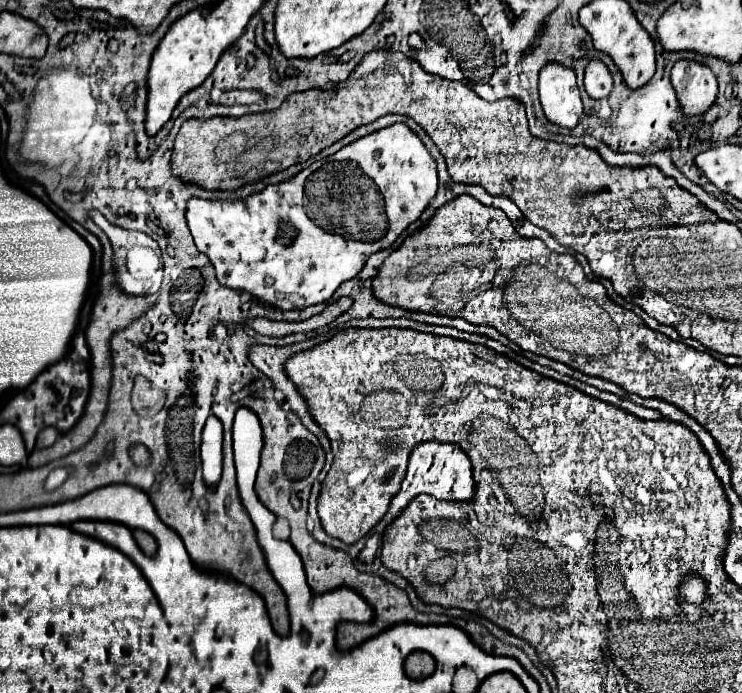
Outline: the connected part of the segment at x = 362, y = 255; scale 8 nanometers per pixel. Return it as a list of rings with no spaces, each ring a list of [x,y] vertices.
[[[393,124],[393,126],[381,128],[377,132],[371,132],[371,134],[363,136],[363,138],[359,138],[359,140],[343,146],[339,152],[335,152],[333,156],[329,156],[325,160],[313,162],[309,168],[301,170],[291,180],[285,180],[285,182],[279,182],[279,184],[269,184],[261,192],[255,192],[255,194],[251,194],[247,198],[241,198],[241,200],[191,198],[187,202],[187,224],[189,224],[189,230],[191,230],[193,238],[195,238],[197,250],[211,260],[211,264],[217,270],[217,278],[219,278],[219,282],[223,286],[233,288],[233,290],[249,292],[257,300],[261,300],[261,302],[265,302],[269,306],[275,306],[279,310],[303,310],[303,308],[313,306],[313,304],[327,302],[333,296],[333,292],[343,282],[355,278],[361,272],[361,268],[365,266],[367,258],[373,252],[379,252],[383,248],[389,248],[401,236],[401,232],[411,222],[415,222],[421,216],[421,212],[431,202],[431,198],[435,196],[435,192],[437,192],[437,170],[435,170],[433,156],[429,154],[429,150],[425,148],[425,144],[421,142],[421,138],[413,130],[409,130],[405,124]]]

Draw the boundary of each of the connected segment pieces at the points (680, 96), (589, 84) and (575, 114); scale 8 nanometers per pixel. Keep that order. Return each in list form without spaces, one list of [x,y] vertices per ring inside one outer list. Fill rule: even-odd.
[[[679,60],[671,70],[671,84],[685,116],[705,112],[717,96],[717,76],[701,62]]]
[[[591,60],[585,68],[585,90],[591,98],[607,98],[613,90],[613,76],[601,60]]]
[[[557,62],[545,64],[539,72],[539,100],[545,118],[563,128],[575,128],[583,114],[575,74]]]

